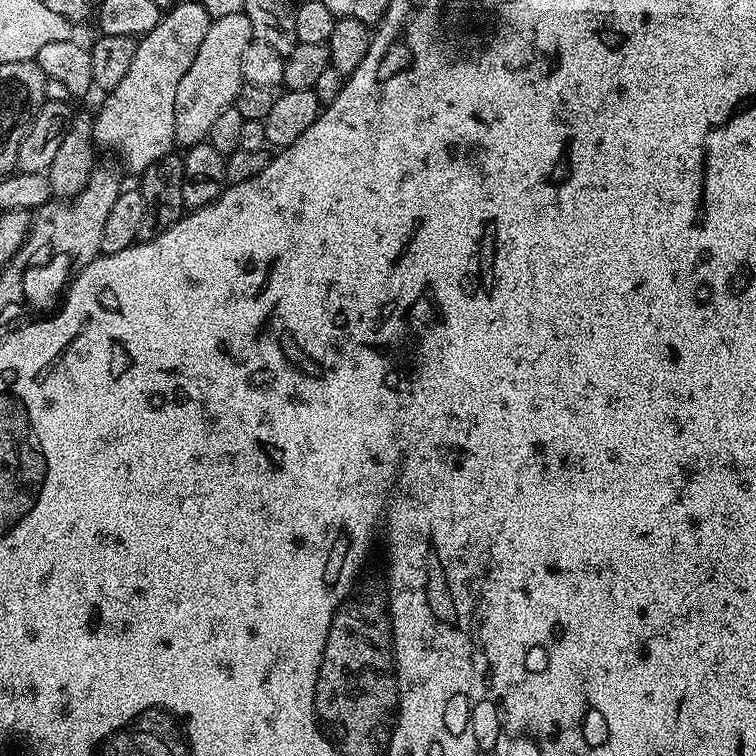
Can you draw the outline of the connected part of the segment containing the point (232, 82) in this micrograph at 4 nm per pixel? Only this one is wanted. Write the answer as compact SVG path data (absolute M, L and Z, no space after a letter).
M242 10L213 19L212 25L206 30L206 38L202 38L202 46L198 46L198 54L194 54L194 62L190 62L190 70L186 70L186 74L182 74L182 82L178 82L178 95L174 97L174 134L177 145L205 143L210 126L218 114L235 105L238 90L244 85L242 50L246 50L253 38L250 18L246 18Z

